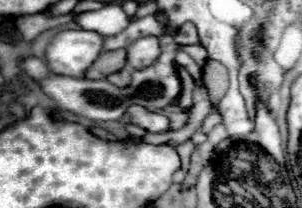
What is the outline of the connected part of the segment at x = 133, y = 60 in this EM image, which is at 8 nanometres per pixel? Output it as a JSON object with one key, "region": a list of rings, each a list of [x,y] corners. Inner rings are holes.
{"region":[[[145,36],[127,48],[127,64],[131,68],[145,68],[145,66],[153,64],[159,58],[159,54],[161,54],[159,38],[157,36]]]}

